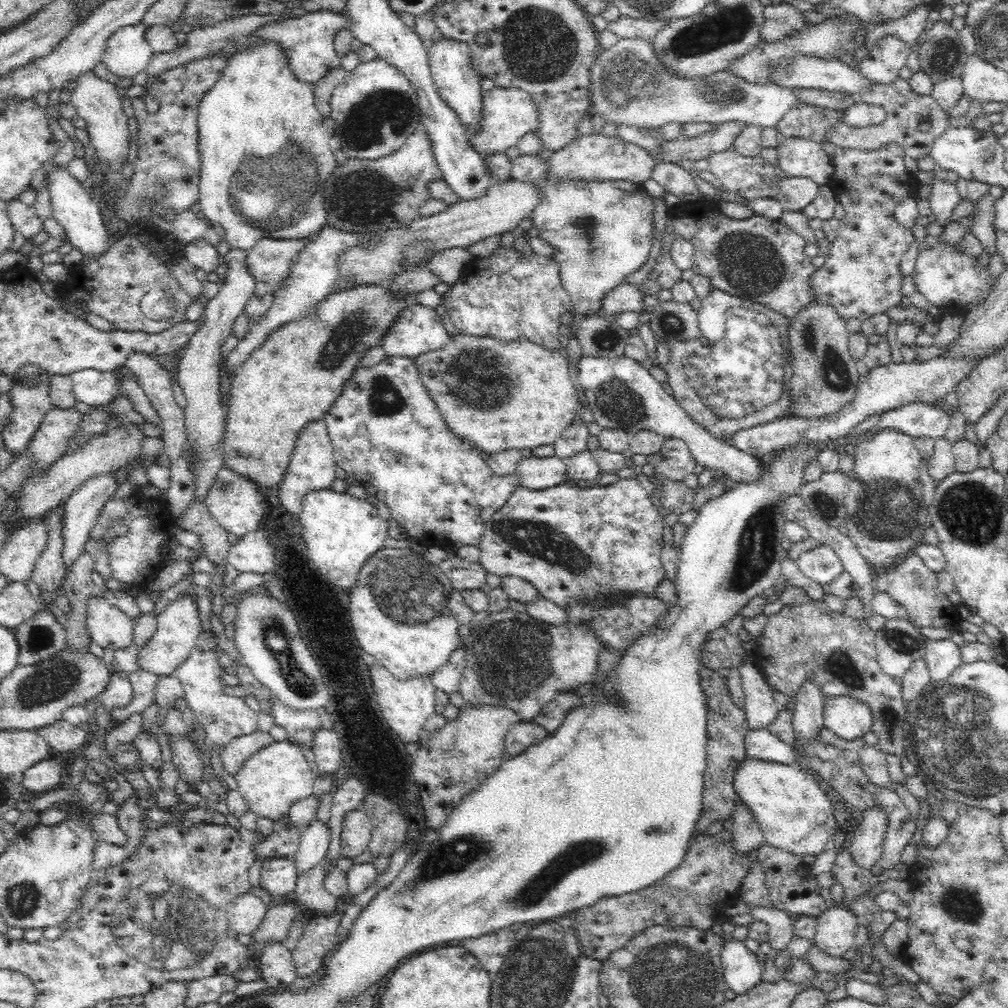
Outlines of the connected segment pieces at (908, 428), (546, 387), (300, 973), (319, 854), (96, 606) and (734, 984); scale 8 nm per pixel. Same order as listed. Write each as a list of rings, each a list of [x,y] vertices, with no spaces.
[[[914,401],[881,414],[875,429],[891,428],[913,437],[944,438],[950,415],[936,404]]]
[[[450,335],[438,350],[423,352],[413,361],[420,382],[435,401],[447,427],[488,454],[552,445],[562,429],[572,422],[574,409],[579,403],[573,376],[568,374],[567,358],[523,336],[501,341],[494,337]]]
[[[317,914],[303,926],[298,944],[292,950],[297,977],[312,977],[321,969],[324,958],[341,940],[340,922],[340,914]]]
[[[317,820],[312,821],[302,830],[295,859],[295,875],[298,877],[314,866],[319,865],[329,845],[329,828]]]
[[[105,598],[88,599],[86,626],[91,641],[108,650],[122,650],[134,643],[132,619],[122,610],[108,604]]]
[[[731,938],[721,951],[725,982],[737,996],[747,994],[761,981],[762,963],[759,953],[751,952],[742,941]]]

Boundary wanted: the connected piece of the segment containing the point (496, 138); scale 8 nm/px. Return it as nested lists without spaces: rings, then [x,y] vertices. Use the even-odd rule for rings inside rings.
[[[493,87],[481,96],[481,112],[484,120],[480,122],[480,130],[468,135],[468,142],[472,148],[484,159],[493,153],[504,153],[510,146],[515,146],[524,134],[532,132],[540,124],[538,108],[531,96],[520,88]]]

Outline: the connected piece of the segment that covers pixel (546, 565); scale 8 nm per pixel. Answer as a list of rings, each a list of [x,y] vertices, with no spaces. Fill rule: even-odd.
[[[639,471],[635,477],[618,480],[618,482],[614,482],[614,484],[607,485],[606,487],[579,488],[565,483],[540,491],[529,490],[523,487],[518,488],[510,496],[507,504],[496,512],[493,520],[488,522],[489,524],[484,530],[484,537],[478,547],[481,551],[479,563],[486,569],[487,574],[494,574],[498,578],[516,576],[528,581],[528,584],[538,589],[540,598],[551,601],[552,604],[560,606],[560,609],[564,611],[572,609],[573,605],[592,606],[598,605],[602,601],[620,601],[621,596],[629,596],[634,592],[642,592],[644,596],[657,598],[656,590],[666,579],[666,573],[661,563],[662,549],[658,545],[658,540],[663,538],[664,518],[658,515],[660,510],[648,500],[648,495],[652,495],[656,491],[654,485],[649,482],[647,476]]]

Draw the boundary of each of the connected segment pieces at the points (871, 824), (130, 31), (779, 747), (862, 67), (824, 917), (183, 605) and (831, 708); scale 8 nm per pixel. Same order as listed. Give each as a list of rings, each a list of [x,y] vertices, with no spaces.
[[[881,808],[864,810],[861,821],[852,832],[846,846],[851,859],[864,870],[877,871],[878,860],[883,851],[884,833],[887,823],[887,812]]]
[[[142,23],[120,28],[107,40],[102,63],[118,79],[134,78],[144,72],[153,51],[145,39],[147,27]]]
[[[766,728],[753,729],[746,733],[744,751],[745,759],[748,760],[764,760],[788,765],[795,765],[797,762],[792,745],[781,742]]]
[[[888,34],[865,55],[859,63],[859,70],[872,82],[890,84],[899,77],[901,68],[906,67],[913,49],[898,37]]]
[[[840,905],[826,909],[816,919],[814,946],[832,960],[843,958],[855,942],[856,915]]]
[[[178,598],[167,606],[166,610],[158,610],[156,631],[145,646],[137,650],[137,665],[140,670],[162,678],[172,676],[181,662],[184,662],[195,646],[198,635],[202,632],[198,606],[190,598]]]
[[[827,696],[823,706],[823,727],[838,738],[856,740],[871,730],[872,713],[866,704],[849,696]]]

